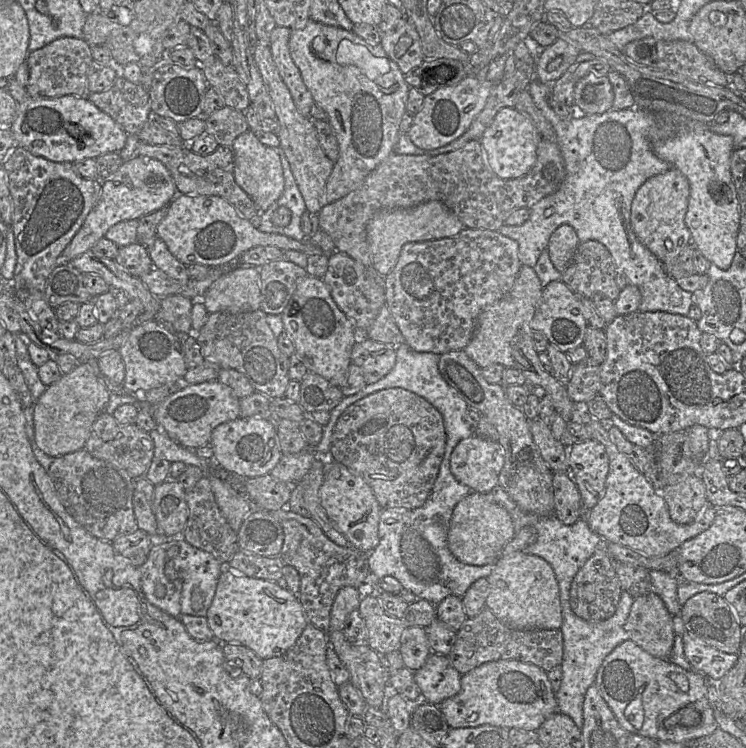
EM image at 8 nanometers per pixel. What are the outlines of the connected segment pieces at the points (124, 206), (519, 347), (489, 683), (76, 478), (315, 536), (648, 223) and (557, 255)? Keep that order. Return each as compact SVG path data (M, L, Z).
M135 155L124 161L120 168L107 180L102 181L100 196L85 218L81 228L66 246L60 262L70 262L103 238L115 224L140 219L141 217L168 206L177 196L175 181L167 167L159 160Z
M522 265L512 289L479 314L473 336L463 351L482 369L492 364L501 364L520 371L527 383L541 387L543 393L551 398L556 413L568 423L571 422L575 402L570 399L566 386L543 369L533 344L530 322L538 308L542 289L534 268Z
M498 660L484 663L461 675L461 689L440 705L451 728L491 725L507 729L537 731L544 721L558 711L547 672L516 660Z
M83 448L55 458L48 475L65 510L96 538L111 542L138 529L133 506L136 479L125 469L97 459Z
M287 508L269 514L282 526L284 542L280 558L294 567L300 576L299 599L309 623L324 632L330 630L330 613L338 591L345 586L361 587L369 574L368 554L352 547L346 548L331 541L311 518L302 517Z
M670 168L664 173L647 179L637 190L631 205L630 223L637 239L648 248L663 264L666 272L677 285L688 292L703 288L708 278L705 273L680 271L676 258L691 243L691 234L685 224L690 187L687 178L677 169Z
M567 224L557 227L551 234L547 246L554 267L561 273L567 268L578 244L575 230Z

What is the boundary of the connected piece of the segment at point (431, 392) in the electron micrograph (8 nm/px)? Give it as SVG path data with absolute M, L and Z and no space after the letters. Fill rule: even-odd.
M406 342L399 346L396 349L396 363L385 377L376 383L366 384L365 388L354 395L344 396L341 402L330 412L329 422L323 427L322 439L317 447L313 449L315 451L315 459L320 459L323 463L328 462L331 438L335 425L338 418L350 405L370 394L384 389L402 388L423 397L440 412L446 432L446 445L443 460L450 460L456 445L462 439L472 436L474 432L465 420L468 405L457 391L448 385L440 374L438 369L439 358L440 355L431 352L417 352Z

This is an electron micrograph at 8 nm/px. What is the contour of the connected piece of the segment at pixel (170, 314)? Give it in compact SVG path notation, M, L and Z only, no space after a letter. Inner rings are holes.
M174 294L160 299L160 309L157 320L166 324L178 335L188 335L192 332L191 315L194 300Z

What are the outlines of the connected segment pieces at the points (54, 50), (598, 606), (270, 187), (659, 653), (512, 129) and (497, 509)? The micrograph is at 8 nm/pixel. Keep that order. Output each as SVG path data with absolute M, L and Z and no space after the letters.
M61 37L28 54L28 97L36 99L57 98L66 95L87 97L88 69L92 63L91 46L83 38Z
M606 547L598 548L575 575L570 588L570 607L574 614L588 622L611 617L616 611L622 588L614 569L614 559Z
M250 130L239 135L231 145L231 149L234 154L236 183L251 197L259 213L266 211L284 191L284 174L277 150L262 144Z
M655 592L635 597L625 630L629 639L654 657L669 659L676 636L673 615Z
M504 107L499 110L479 141L489 168L502 179L522 177L536 162L538 144L536 130L527 115L515 107Z
M471 491L455 506L447 535L451 554L467 565L494 565L505 545L515 536L515 526L507 510L496 503L491 493Z

